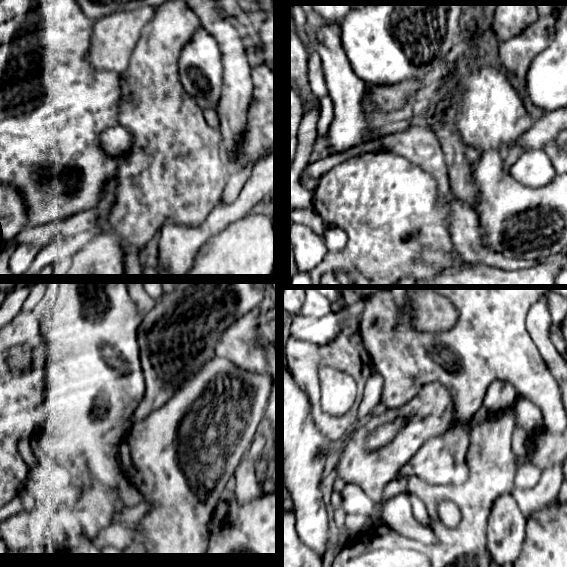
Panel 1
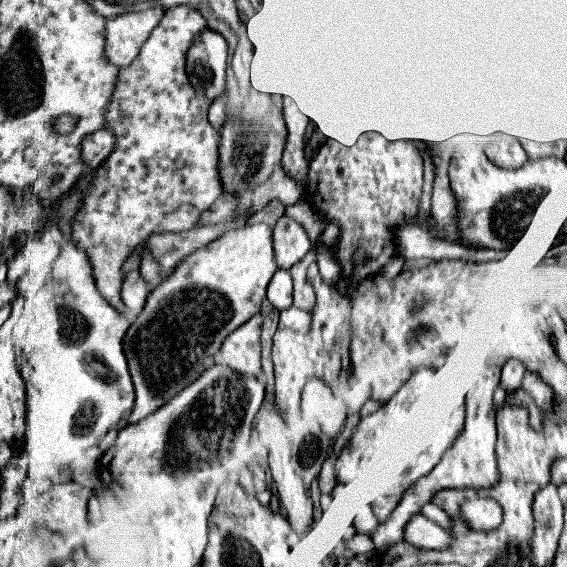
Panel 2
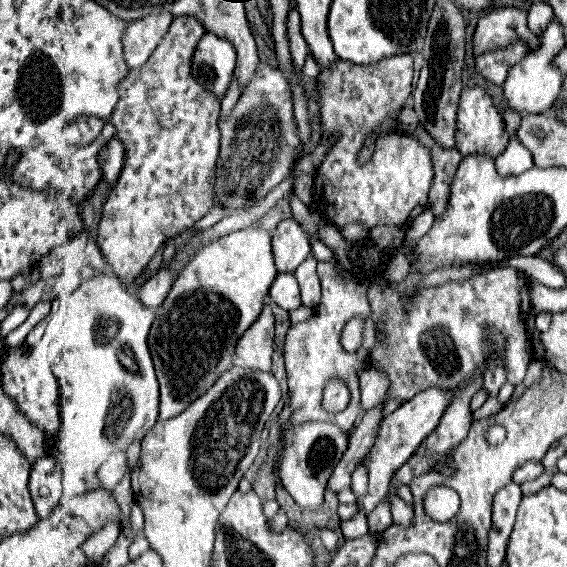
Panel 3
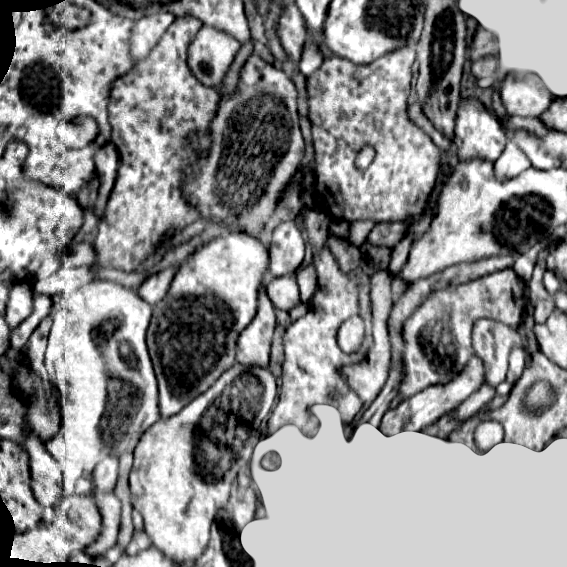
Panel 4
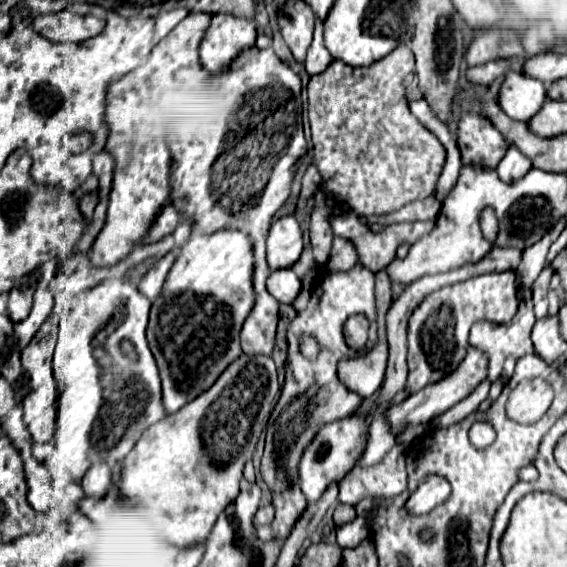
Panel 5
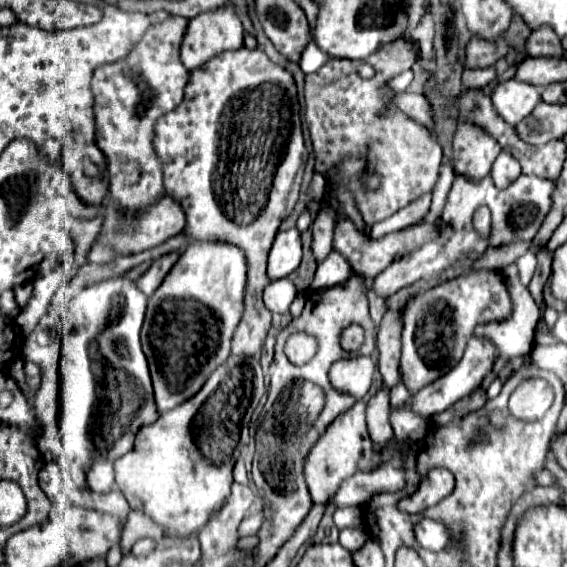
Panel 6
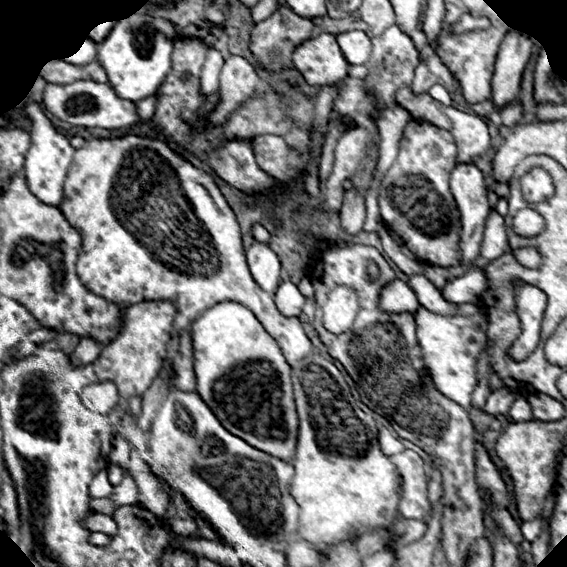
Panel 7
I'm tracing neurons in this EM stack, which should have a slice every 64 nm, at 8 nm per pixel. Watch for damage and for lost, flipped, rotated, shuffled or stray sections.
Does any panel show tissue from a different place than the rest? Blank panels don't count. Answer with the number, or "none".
none

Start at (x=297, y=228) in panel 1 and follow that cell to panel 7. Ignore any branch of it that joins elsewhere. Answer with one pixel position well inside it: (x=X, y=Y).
(x=266, y=266)

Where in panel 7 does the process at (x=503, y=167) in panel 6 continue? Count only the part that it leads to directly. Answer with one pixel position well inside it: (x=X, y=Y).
(x=356, y=46)

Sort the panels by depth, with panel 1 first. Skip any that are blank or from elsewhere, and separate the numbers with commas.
1, 2, 3, 4, 5, 6, 7

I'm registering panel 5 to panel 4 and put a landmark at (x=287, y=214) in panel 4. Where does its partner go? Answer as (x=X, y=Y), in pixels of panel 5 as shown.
(x=285, y=205)

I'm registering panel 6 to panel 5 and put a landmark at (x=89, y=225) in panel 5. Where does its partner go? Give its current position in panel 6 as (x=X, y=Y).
(x=90, y=220)

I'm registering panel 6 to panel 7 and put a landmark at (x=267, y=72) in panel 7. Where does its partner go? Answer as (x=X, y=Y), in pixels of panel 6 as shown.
(x=426, y=127)

